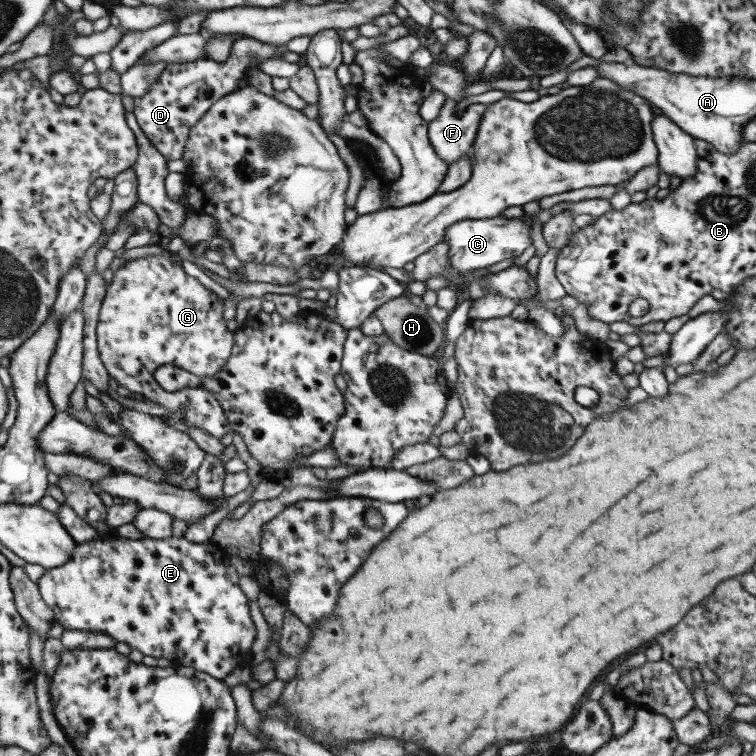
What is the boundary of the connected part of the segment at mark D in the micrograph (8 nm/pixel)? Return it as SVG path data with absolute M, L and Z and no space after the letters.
M250 37L234 41L229 58L223 62L199 59L185 64L167 64L162 75L142 99L134 99L133 114L139 128L152 145L169 161L182 159L186 140L191 129L208 112L209 108L220 98L235 92L242 85L247 85L243 76L252 67L259 70L259 62L268 58L282 59L280 53L287 50L288 44L282 47L266 44Z

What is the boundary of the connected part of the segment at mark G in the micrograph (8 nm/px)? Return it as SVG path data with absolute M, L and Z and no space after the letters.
M164 249L164 252L166 253L128 260L114 271L112 281L107 285L106 296L102 299L97 320L98 353L109 376L118 381L118 386L128 388L132 393L142 394L147 400L158 402L171 413L180 413L183 411L182 406L186 406L186 413L182 415L181 422L186 426L202 428L204 432L220 439L232 428L214 394L210 394L204 386L184 387L179 391L170 392L162 388L154 378L157 368L172 364L173 368L184 370L192 380L211 381L214 373L224 367L234 348L234 333L229 332L222 317L224 299L188 275L182 265L172 263L174 253L167 249Z

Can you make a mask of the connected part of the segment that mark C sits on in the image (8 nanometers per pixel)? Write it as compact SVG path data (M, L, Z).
M524 214L524 220L520 218L486 218L482 220L460 220L446 228L444 235L445 242L450 246L448 258L452 268L463 273L479 268L487 268L492 264L498 264L506 258L520 256L530 245L530 231L533 224L533 217Z

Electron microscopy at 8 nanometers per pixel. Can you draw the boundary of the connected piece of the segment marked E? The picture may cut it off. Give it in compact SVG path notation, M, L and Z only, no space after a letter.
M117 537L113 540L96 540L88 543L78 543L73 552L72 559L64 566L48 569L42 578L38 580L38 589L43 602L53 610L54 622L62 624L64 630L88 630L111 636L117 642L126 642L132 649L140 650L146 656L154 658L167 658L168 661L178 666L190 667L204 672L218 680L224 678L242 665L249 666L251 662L251 648L256 638L256 626L250 617L249 600L239 588L239 575L230 562L230 556L217 543L190 543L183 537L167 537L166 539L145 538L129 540Z

